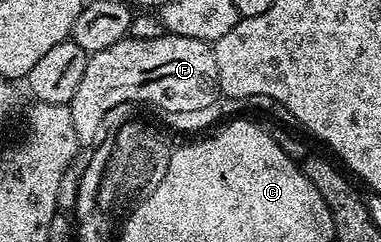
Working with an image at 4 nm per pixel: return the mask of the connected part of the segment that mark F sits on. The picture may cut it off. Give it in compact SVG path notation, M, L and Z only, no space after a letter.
M169 34L151 40L127 38L106 50L89 53L84 78L80 78L80 87L68 105L78 143L82 146L92 143L106 115L121 104L151 104L151 109L170 108L170 112L206 108L214 100L216 84L216 58L213 47L205 40Z

